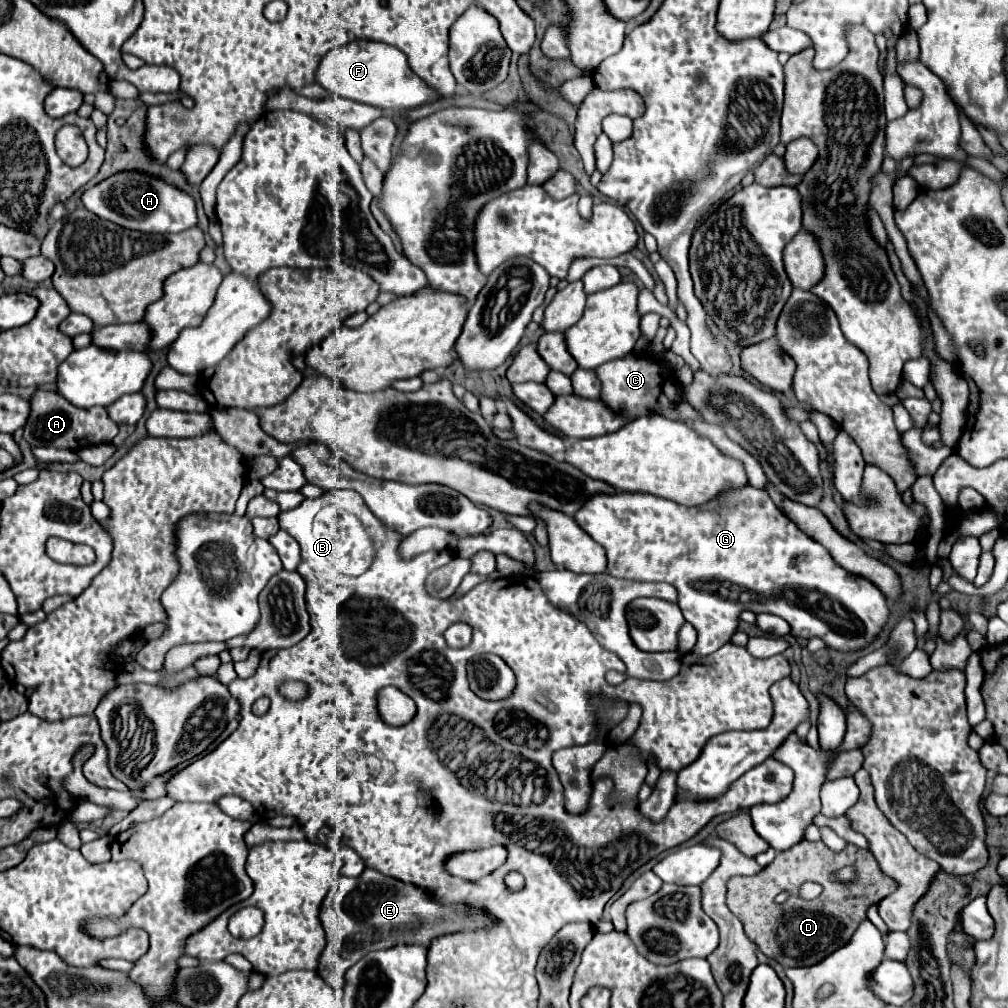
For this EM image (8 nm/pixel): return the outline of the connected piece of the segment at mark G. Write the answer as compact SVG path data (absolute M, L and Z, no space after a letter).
M751 485L743 487L743 491L729 491L727 495L721 495L715 503L707 505L705 509L703 507L685 507L685 505L679 505L675 501L665 501L665 499L649 495L649 493L629 493L629 491L597 493L591 499L587 499L583 503L583 507L573 517L579 523L579 527L583 531L587 531L605 549L605 553L607 553L607 573L609 575L613 575L617 579L633 579L633 581L665 581L665 583L671 583L677 589L677 605L681 607L683 617L695 627L695 631L699 635L697 645L693 647L693 653L697 653L697 655L709 655L709 653L717 651L721 645L725 645L731 639L731 627L737 627L739 615L743 611L779 615L791 625L791 635L793 637L803 637L803 639L821 637L827 643L827 647L839 649L839 651L857 651L857 649L863 649L865 645L869 645L873 641L873 637L881 631L881 627L887 623L887 617L889 617L887 599L883 597L883 593L871 581L867 581L861 575L853 575L853 573L845 571L841 565L837 565L833 561L831 553L821 543L813 541L803 531L799 531L799 527L775 507L775 503L767 495L767 491L753 489Z

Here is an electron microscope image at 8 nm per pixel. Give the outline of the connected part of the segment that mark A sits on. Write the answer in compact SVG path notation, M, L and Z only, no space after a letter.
M37 391L31 399L31 415L27 419L23 437L33 447L61 447L61 449L79 451L91 445L111 443L117 433L119 433L117 423L109 419L107 407L81 409L71 405L63 395L55 391Z

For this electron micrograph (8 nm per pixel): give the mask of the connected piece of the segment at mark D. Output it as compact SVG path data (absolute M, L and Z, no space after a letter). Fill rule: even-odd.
M801 841L777 853L775 861L757 875L729 879L727 887L727 907L741 919L745 933L767 957L779 961L783 967L809 967L847 945L859 923L867 919L867 909L891 895L897 889L897 881L879 869L867 849L847 845L845 851L835 853L823 841ZM845 865L855 867L857 879L851 883L835 883L831 877L833 871ZM805 881L819 883L823 893L813 901L801 899L799 889ZM781 891L791 891L791 897L787 903L777 905L773 899Z

